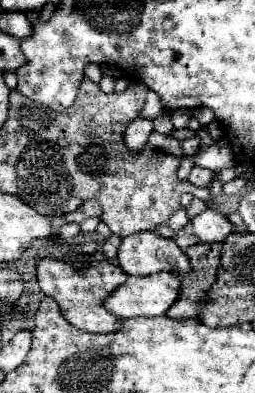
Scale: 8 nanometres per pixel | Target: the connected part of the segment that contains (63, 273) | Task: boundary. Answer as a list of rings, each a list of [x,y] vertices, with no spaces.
[[[45,258],[37,264],[37,282],[41,286],[41,292],[45,296],[55,298],[55,302],[61,308],[63,318],[71,326],[75,326],[79,330],[85,330],[85,332],[93,332],[93,334],[111,334],[115,330],[121,330],[121,318],[107,312],[103,302],[125,280],[127,280],[127,274],[119,266],[115,266],[107,260],[105,262],[95,262],[93,266],[89,264],[85,270],[75,270],[67,262],[55,260],[55,258]]]

